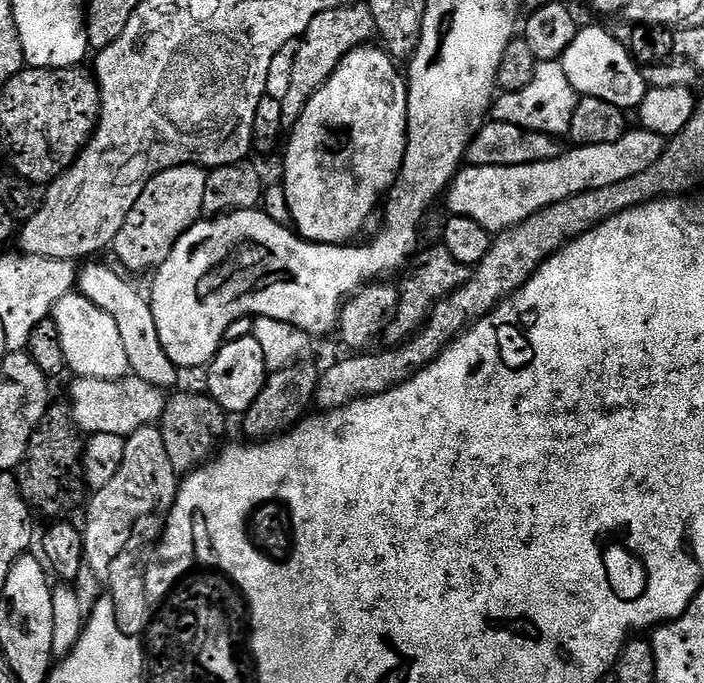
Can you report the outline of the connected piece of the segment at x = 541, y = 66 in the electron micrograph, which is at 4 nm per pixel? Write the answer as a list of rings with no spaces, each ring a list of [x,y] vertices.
[[[539,61],[533,80],[520,91],[501,93],[490,109],[493,121],[508,123],[530,131],[540,131],[557,138],[563,137],[574,116],[578,94],[570,86],[561,61]]]

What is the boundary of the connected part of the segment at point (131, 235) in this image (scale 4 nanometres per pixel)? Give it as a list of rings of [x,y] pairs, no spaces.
[[[184,164],[180,168],[160,172],[145,186],[130,214],[126,214],[126,222],[122,222],[122,230],[118,230],[110,246],[111,251],[116,251],[116,256],[120,259],[121,269],[151,273],[162,262],[166,262],[170,250],[174,250],[185,228],[201,219],[198,197],[205,179],[205,169],[194,164]]]

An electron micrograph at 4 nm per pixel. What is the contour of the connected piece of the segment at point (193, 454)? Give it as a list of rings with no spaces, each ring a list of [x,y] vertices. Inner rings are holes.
[[[176,392],[167,397],[158,427],[162,442],[166,442],[166,455],[170,457],[170,466],[174,466],[177,474],[196,471],[217,451],[216,443],[224,436],[224,419],[224,409],[207,394],[199,396],[196,392]]]

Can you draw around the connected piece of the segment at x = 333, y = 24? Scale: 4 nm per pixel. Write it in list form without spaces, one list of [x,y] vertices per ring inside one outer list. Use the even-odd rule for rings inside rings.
[[[353,2],[341,8],[326,10],[314,17],[298,43],[289,85],[283,88],[279,97],[282,106],[281,126],[284,130],[296,127],[302,110],[306,110],[310,98],[314,98],[316,91],[332,77],[342,58],[346,58],[346,54],[350,54],[355,48],[365,47],[371,41],[368,39],[377,35],[377,32],[374,14],[364,2]]]

